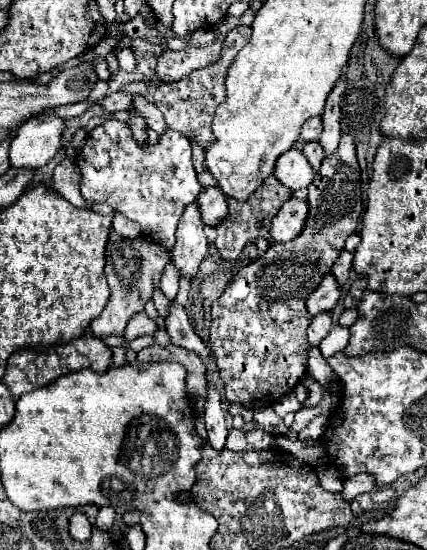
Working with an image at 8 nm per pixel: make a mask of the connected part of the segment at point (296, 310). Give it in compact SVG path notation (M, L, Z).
M342 133L338 151L328 155L322 161L320 173L308 187L308 205L310 213L300 237L288 243L272 243L270 249L232 279L226 291L212 303L212 323L208 347L214 351L216 365L220 369L220 379L224 381L224 393L230 403L240 403L248 409L260 409L288 391L292 391L300 379L306 375L306 353L308 339L306 329L310 325L310 313L306 311L306 295L318 287L320 277L330 271L340 249L344 247L346 237L356 233L358 221L362 217L362 187L360 187L360 165L356 159L356 147L350 133Z

